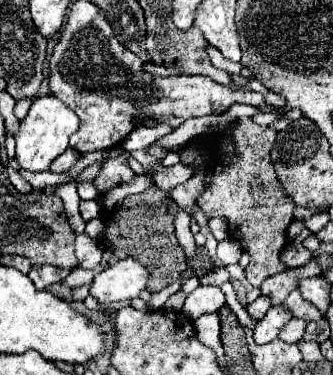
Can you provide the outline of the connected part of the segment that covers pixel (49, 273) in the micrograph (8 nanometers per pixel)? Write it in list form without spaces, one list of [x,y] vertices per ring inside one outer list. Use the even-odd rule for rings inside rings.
[[[41,265],[41,267],[33,267],[29,271],[29,279],[33,281],[33,285],[37,289],[47,289],[53,283],[61,283],[65,279],[65,275],[69,275],[69,269],[59,269],[53,265]]]

